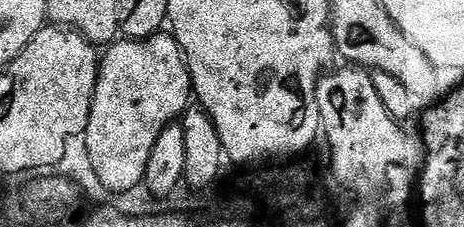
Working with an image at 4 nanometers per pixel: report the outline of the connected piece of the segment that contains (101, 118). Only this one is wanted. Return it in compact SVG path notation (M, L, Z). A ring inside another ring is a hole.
M172 33L117 40L100 55L93 103L83 135L89 166L109 190L125 194L145 180L147 160L159 132L174 125L191 105L193 81Z

